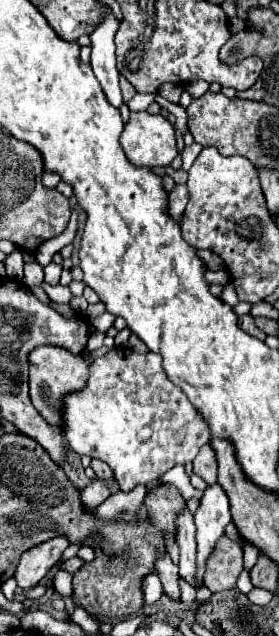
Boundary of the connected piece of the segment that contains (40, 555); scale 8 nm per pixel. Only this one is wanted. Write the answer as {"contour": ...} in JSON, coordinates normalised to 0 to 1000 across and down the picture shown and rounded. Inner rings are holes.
{"contour":[[[194,844],[165,854],[143,854],[72,876],[65,895],[57,895],[57,917],[72,926],[115,926],[136,920],[136,914],[194,892],[222,873],[222,866],[244,860],[244,847]]]}

